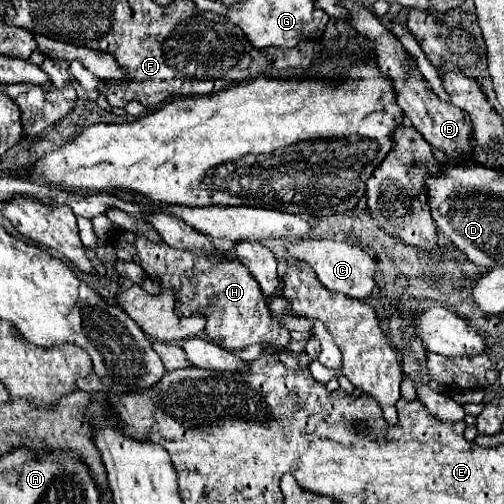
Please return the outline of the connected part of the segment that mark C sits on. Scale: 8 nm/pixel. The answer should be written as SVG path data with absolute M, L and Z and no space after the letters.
M308 239L308 241L288 245L288 253L298 261L308 263L314 269L318 281L328 291L338 291L338 293L344 293L352 299L366 299L372 293L372 289L376 287L376 281L374 281L376 261L362 247L352 245L348 241Z

